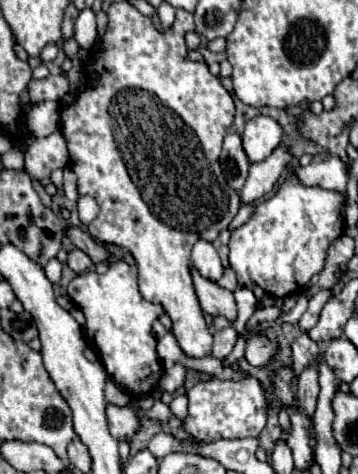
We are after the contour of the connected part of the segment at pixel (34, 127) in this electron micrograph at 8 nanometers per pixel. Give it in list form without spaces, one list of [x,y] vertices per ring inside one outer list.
[[[43,101],[31,107],[27,113],[27,127],[35,137],[47,137],[59,129],[59,103],[57,101]]]

